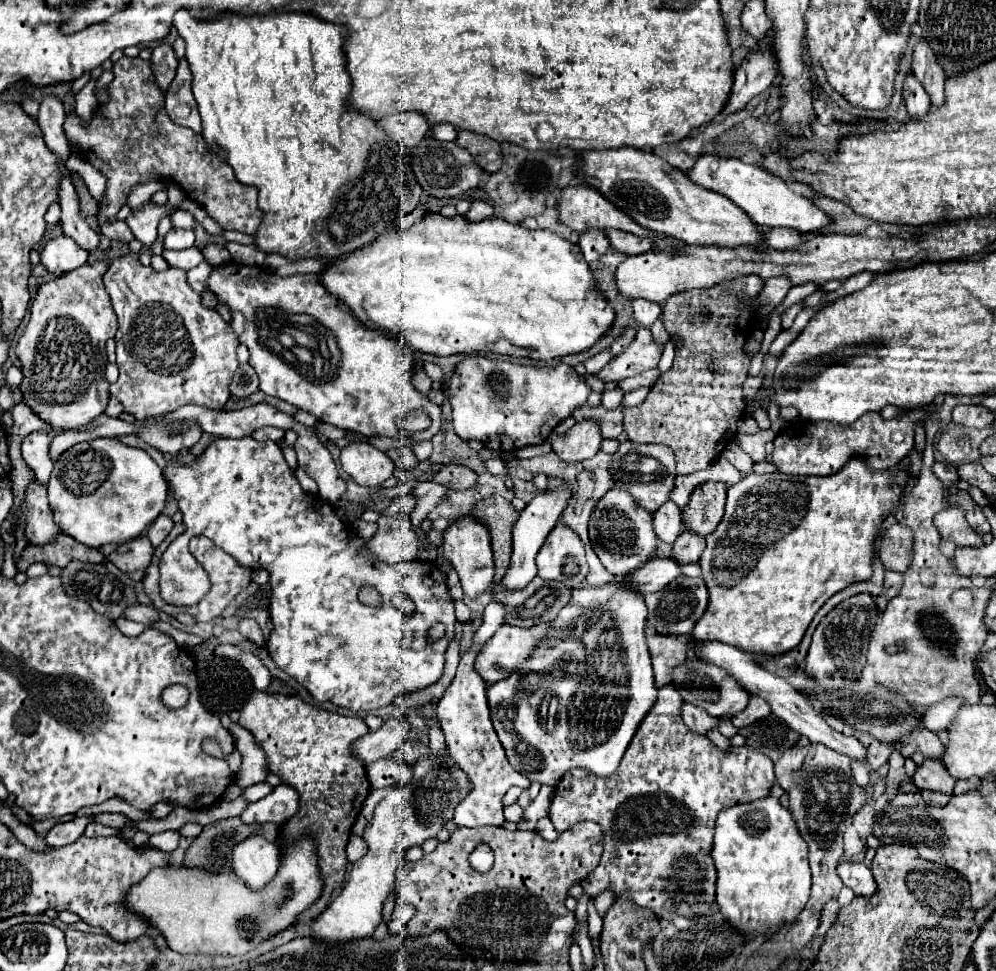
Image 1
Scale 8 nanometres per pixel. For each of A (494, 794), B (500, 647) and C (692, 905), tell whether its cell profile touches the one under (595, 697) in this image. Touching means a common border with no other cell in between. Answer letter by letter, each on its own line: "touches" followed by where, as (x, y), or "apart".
A: touches (500, 741)
B: touches (526, 661)
C: touches (623, 754)

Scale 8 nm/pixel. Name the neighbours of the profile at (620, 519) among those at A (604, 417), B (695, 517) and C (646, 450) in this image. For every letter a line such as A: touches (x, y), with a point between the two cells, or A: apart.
A: apart
B: apart
C: touches (633, 498)

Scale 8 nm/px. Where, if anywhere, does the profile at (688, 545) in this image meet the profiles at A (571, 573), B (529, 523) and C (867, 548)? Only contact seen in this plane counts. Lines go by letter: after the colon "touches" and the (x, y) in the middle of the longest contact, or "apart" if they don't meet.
A: apart
B: apart
C: touches (703, 550)

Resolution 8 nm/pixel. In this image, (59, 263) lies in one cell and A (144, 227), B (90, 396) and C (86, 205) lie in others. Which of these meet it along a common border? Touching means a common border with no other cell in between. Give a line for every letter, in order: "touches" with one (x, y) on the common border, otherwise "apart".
A: apart
B: touches (74, 269)
C: apart

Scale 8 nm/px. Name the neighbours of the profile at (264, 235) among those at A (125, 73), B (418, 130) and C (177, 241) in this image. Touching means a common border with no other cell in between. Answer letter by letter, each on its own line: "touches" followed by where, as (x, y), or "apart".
A: touches (237, 178)
B: touches (392, 138)
C: apart

